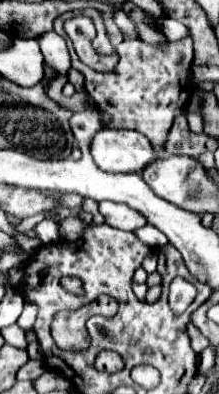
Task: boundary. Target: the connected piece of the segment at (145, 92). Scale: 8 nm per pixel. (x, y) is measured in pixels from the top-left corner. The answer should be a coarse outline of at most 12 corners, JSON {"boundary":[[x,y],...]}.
{"boundary":[[124,39],[114,71],[84,69],[110,129],[162,149],[192,97],[192,39]]}

